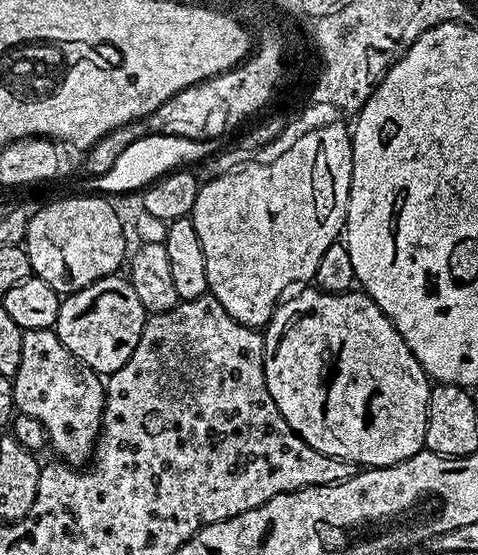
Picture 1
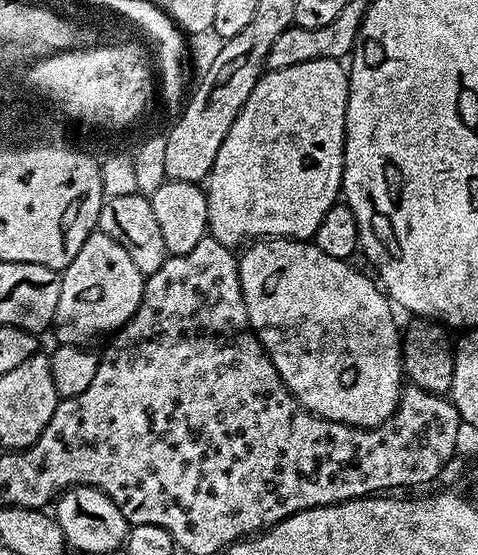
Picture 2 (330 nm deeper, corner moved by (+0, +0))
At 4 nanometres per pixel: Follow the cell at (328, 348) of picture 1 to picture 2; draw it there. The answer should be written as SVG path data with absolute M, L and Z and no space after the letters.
M260 238L249 243L244 250L244 253L242 251L239 253L238 263L240 266L240 289L246 302L248 321L252 331L260 339L261 346L268 353L268 357L272 359L272 365L278 370L282 382L292 391L292 397L305 410L316 416L349 424L355 428L377 428L382 422L386 422L386 418L390 418L398 406L405 375L400 357L402 328L399 323L396 325L396 320L392 317L393 305L382 291L381 285L371 275L369 275L370 277L363 276L358 269L351 268L353 265L349 261L330 258L330 254L322 254L322 250L318 250L318 246L314 242L283 238Z

